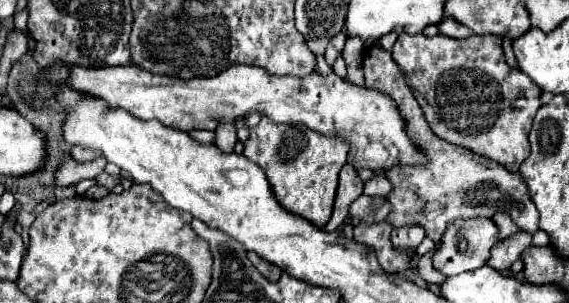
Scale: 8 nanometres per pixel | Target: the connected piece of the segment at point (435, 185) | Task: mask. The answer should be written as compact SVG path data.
M379 44L371 46L363 58L363 70L367 88L381 90L397 102L415 144L423 146L423 152L429 158L427 166L393 166L391 170L385 170L385 176L393 184L393 192L387 196L393 206L393 212L387 218L391 226L397 228L407 224L421 224L427 230L427 236L439 242L445 226L449 226L449 222L455 222L457 218L491 218L493 214L503 212L509 214L513 222L517 222L519 230L531 234L539 230L539 210L529 198L529 190L521 174L509 172L491 158L437 138L429 130L421 106L417 104L411 86L407 86L407 78L393 60L391 52L381 48Z

